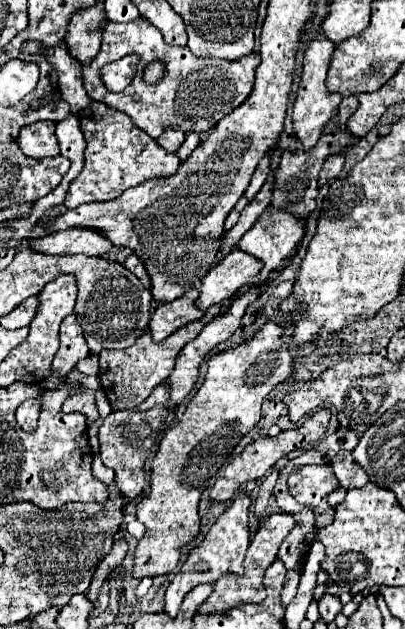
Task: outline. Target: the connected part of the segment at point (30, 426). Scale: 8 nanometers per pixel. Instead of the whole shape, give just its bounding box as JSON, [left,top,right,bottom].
[16,400,42,432]

